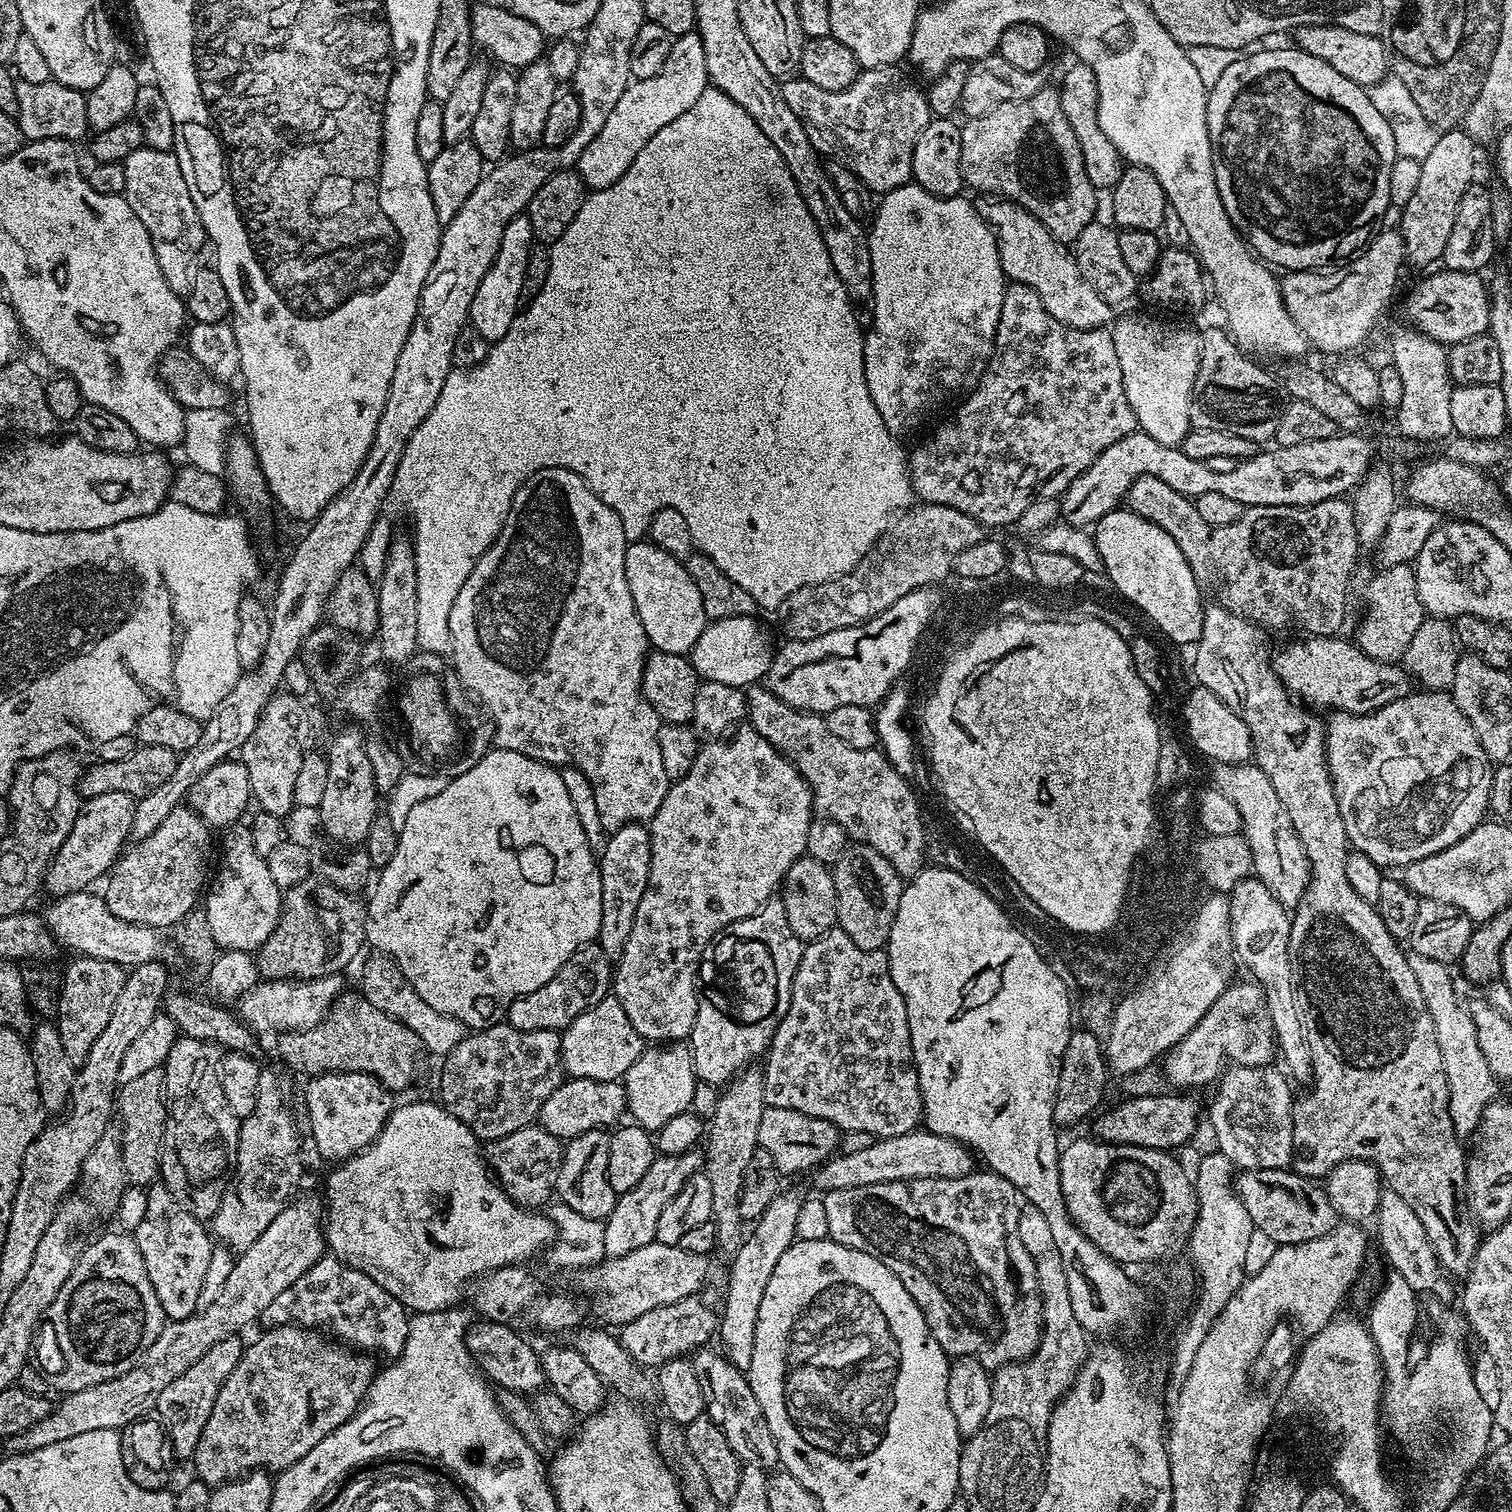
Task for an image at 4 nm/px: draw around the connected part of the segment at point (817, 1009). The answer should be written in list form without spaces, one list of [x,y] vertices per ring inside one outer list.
[[[839,926],[819,936],[816,940],[807,941],[804,944],[804,953],[800,956],[798,970],[794,974],[792,993],[790,994],[790,1010],[786,1010],[786,1018],[778,1026],[778,1030],[772,1039],[766,1053],[768,1065],[763,1065],[764,1073],[764,1103],[774,1108],[786,1110],[798,1110],[802,1114],[810,1114],[814,1118],[822,1118],[830,1122],[841,1133],[861,1132],[864,1138],[883,1138],[885,1136],[897,1136],[907,1132],[915,1132],[921,1127],[924,1114],[924,1103],[920,1097],[920,1083],[916,1073],[916,1063],[912,1053],[910,1042],[910,1026],[906,1018],[906,1002],[902,994],[898,994],[898,986],[894,986],[894,978],[890,978],[888,969],[887,951],[871,952],[862,950],[850,942],[848,935]]]

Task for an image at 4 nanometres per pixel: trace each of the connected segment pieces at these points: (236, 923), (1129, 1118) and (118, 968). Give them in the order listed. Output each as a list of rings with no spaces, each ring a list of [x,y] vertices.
[[[233,826],[223,833],[224,857],[220,860],[216,881],[213,884],[211,881],[202,906],[206,910],[206,918],[210,922],[210,931],[214,933],[217,949],[233,948],[255,953],[266,942],[266,938],[274,934],[278,926],[282,890],[274,886],[274,878],[270,878],[267,859],[254,850],[249,829],[240,827]]]
[[[1172,1095],[1176,1096],[1136,1096],[1133,1100],[1114,1105],[1109,1112],[1101,1111],[1095,1117],[1095,1139],[1103,1140],[1105,1144],[1133,1144],[1143,1148],[1177,1150],[1195,1134],[1196,1123],[1202,1120],[1202,1108],[1200,1112],[1199,1106],[1188,1097],[1191,1095]]]
[[[77,955],[72,959],[76,960],[70,961],[68,969],[62,972],[54,1023],[70,1062],[79,1066],[86,1062],[94,1042],[98,1042],[98,1034],[106,1030],[106,1022],[110,1022],[110,1014],[114,1014],[114,1002],[118,1002],[118,994],[122,994],[128,972],[125,965],[106,962],[102,958]]]

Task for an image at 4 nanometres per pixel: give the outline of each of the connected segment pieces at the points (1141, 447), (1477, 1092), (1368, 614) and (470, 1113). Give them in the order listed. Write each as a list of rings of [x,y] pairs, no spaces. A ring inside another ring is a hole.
[[[1139,430],[1132,432],[1126,438],[1122,438],[1118,442],[1114,442],[1114,446],[1110,446],[1103,454],[1096,459],[1085,472],[1078,473],[1077,476],[1071,477],[1067,482],[1068,489],[1064,492],[1064,500],[1062,499],[1062,516],[1067,523],[1073,526],[1092,526],[1096,521],[1102,519],[1106,514],[1110,514],[1113,510],[1121,507],[1122,501],[1127,497],[1130,486],[1140,476],[1157,476],[1162,478],[1162,482],[1166,482],[1166,486],[1170,486],[1174,490],[1178,490],[1178,494],[1189,498],[1195,498],[1202,494],[1223,494],[1226,498],[1234,498],[1234,502],[1238,502],[1241,506],[1253,508],[1254,506],[1298,506],[1305,508],[1311,504],[1317,504],[1323,500],[1335,500],[1343,497],[1345,494],[1351,493],[1356,488],[1357,484],[1364,479],[1370,468],[1373,467],[1374,460],[1372,460],[1372,444],[1368,441],[1369,437],[1364,434],[1337,434],[1330,438],[1318,438],[1318,442],[1302,442],[1302,446],[1286,446],[1281,448],[1279,446],[1273,447],[1273,452],[1264,452],[1264,450],[1257,451],[1255,456],[1249,456],[1247,460],[1239,461],[1238,465],[1231,471],[1217,471],[1210,470],[1208,465],[1203,460],[1195,460],[1194,458],[1186,458],[1183,447],[1173,446],[1171,444],[1163,444],[1162,442],[1154,442],[1154,438],[1150,438],[1150,434],[1141,432]]]
[[[1415,954],[1408,956],[1408,965],[1414,972],[1414,978],[1418,980],[1422,998],[1434,1022],[1438,1050],[1442,1054],[1442,1066],[1448,1083],[1448,1113],[1452,1125],[1458,1137],[1471,1137],[1480,1127],[1480,1119],[1488,1105],[1497,1099],[1496,1075],[1492,1073],[1482,1054],[1482,1046],[1478,1046],[1478,1034],[1474,1030],[1471,1011],[1467,1007],[1463,1008],[1456,997],[1456,988],[1452,985],[1451,974],[1448,973],[1451,972],[1449,965]]]
[[[1412,564],[1381,567],[1380,573],[1368,584],[1368,605],[1364,617],[1356,628],[1354,642],[1370,658],[1389,662],[1403,661],[1407,647],[1413,641],[1418,626],[1422,625],[1426,613],[1418,598],[1416,569]]]
[[[507,1022],[469,1031],[464,1040],[443,1057],[439,1103],[481,1142],[506,1138],[506,1134],[514,1134],[514,1130],[529,1127],[539,1117],[542,1102],[566,1079],[560,1037],[561,1033],[554,1030],[514,1030]]]

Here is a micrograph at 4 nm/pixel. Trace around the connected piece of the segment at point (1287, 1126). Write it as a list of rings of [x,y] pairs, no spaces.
[[[1232,1066],[1221,1075],[1215,1085],[1216,1097],[1212,1100],[1212,1109],[1209,1112],[1207,1109],[1206,1120],[1212,1123],[1212,1132],[1216,1135],[1215,1147],[1237,1169],[1288,1168],[1293,1163],[1292,1106],[1294,1095],[1292,1096],[1291,1087],[1293,1088],[1293,1085],[1288,1077],[1276,1066],[1265,1066],[1263,1068]]]

